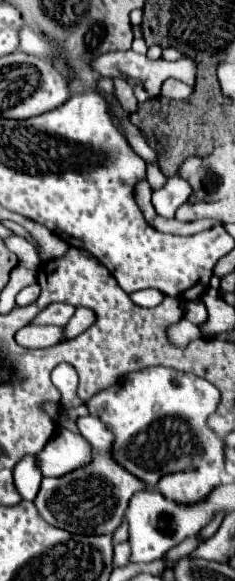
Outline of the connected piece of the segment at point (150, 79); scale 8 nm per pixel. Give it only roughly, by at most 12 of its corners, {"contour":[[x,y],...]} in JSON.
{"contour":[[111,51],[91,61],[105,77],[127,77],[153,97],[163,81],[181,79],[191,87],[197,63],[151,61],[135,51]]}

